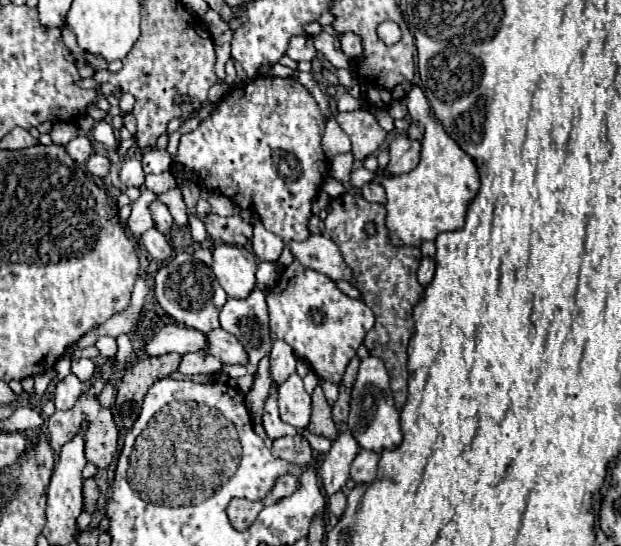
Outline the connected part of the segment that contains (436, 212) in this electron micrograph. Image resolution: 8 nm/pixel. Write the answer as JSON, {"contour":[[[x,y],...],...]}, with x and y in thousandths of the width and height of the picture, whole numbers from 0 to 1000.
{"contour":[[[673,158],[654,172],[654,190],[660,205],[670,201],[667,216],[686,231],[676,300],[663,315],[644,319],[638,326],[618,326],[580,306],[567,315],[567,337],[583,344],[586,337],[604,332],[618,341],[625,359],[622,414],[628,421],[628,443],[638,451],[676,451],[683,440],[699,440],[709,425],[747,418],[747,392],[754,388],[754,374],[773,348],[773,319],[763,293],[721,249],[721,242],[715,242],[715,231],[692,212],[689,183]]]}

